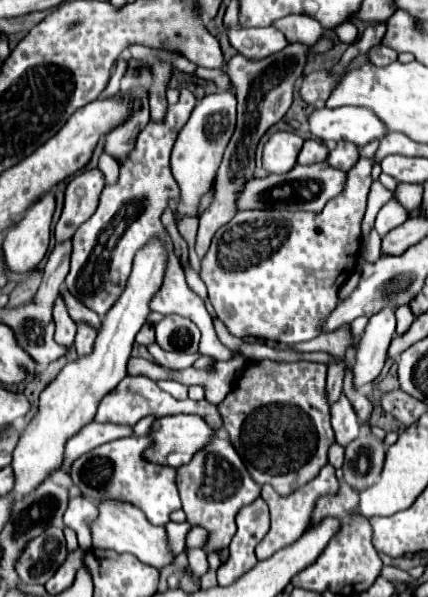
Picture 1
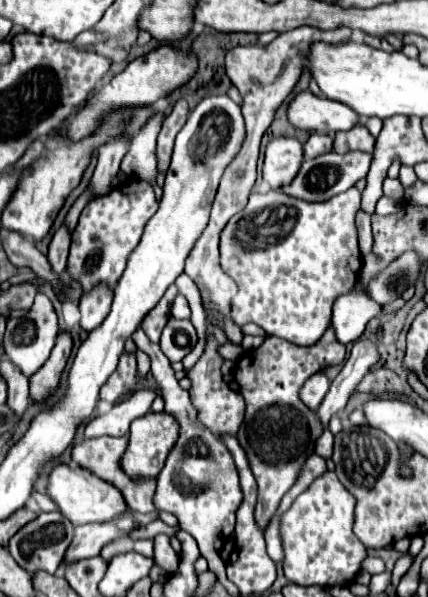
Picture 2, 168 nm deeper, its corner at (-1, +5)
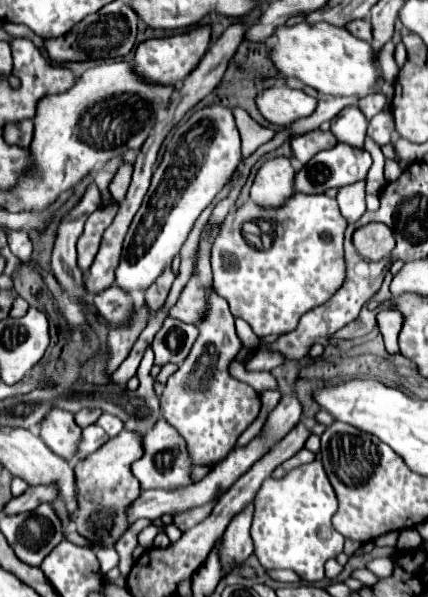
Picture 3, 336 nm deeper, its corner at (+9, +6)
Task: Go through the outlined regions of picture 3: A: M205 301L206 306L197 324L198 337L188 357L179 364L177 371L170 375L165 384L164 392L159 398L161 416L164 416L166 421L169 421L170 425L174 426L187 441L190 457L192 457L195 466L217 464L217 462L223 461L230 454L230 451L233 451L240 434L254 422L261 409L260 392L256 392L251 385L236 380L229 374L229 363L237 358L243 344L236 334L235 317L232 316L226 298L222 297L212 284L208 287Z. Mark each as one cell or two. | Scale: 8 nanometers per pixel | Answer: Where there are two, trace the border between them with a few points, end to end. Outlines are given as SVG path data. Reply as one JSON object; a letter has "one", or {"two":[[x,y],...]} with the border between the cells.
{"A":"one"}

